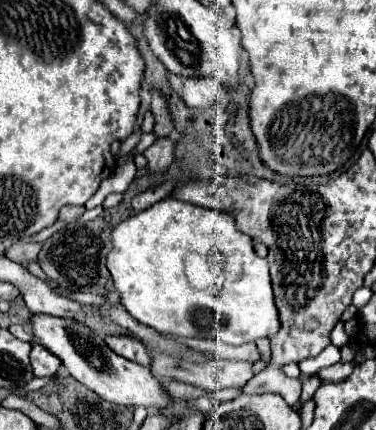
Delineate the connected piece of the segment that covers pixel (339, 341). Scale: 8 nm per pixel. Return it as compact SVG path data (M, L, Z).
M338 322L338 324L334 326L334 330L330 332L330 340L332 340L332 344L338 346L338 348L342 348L342 346L348 344L350 336L344 332L344 324L342 324L342 322Z

